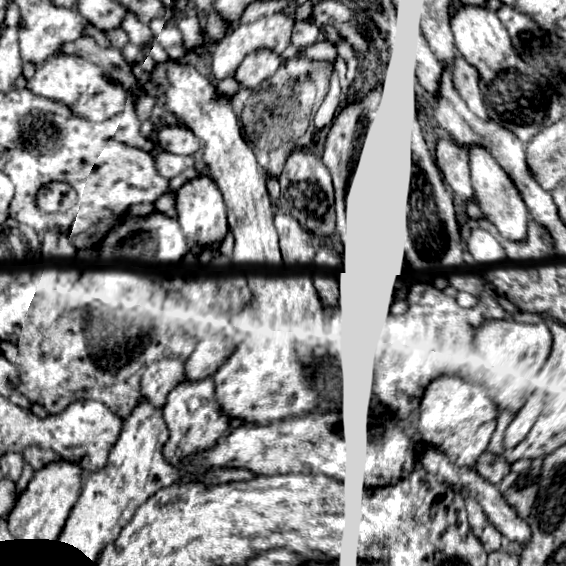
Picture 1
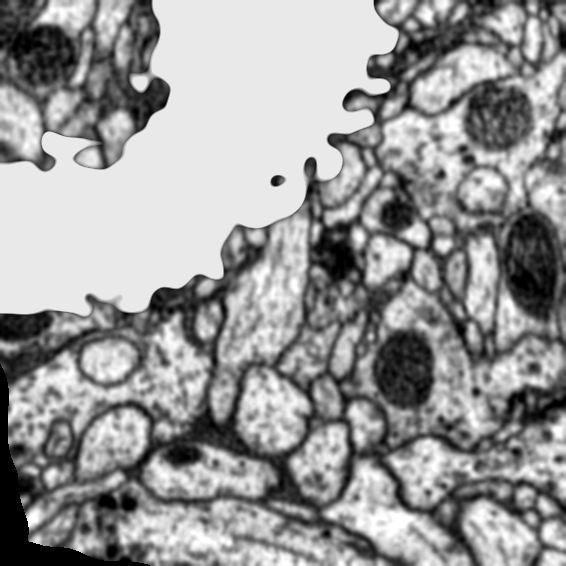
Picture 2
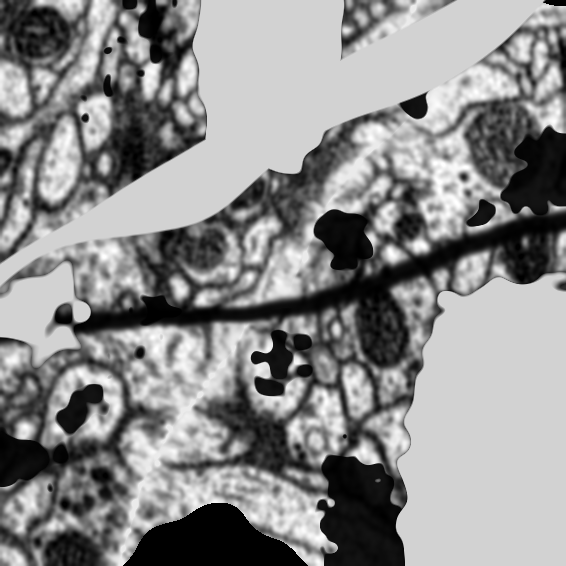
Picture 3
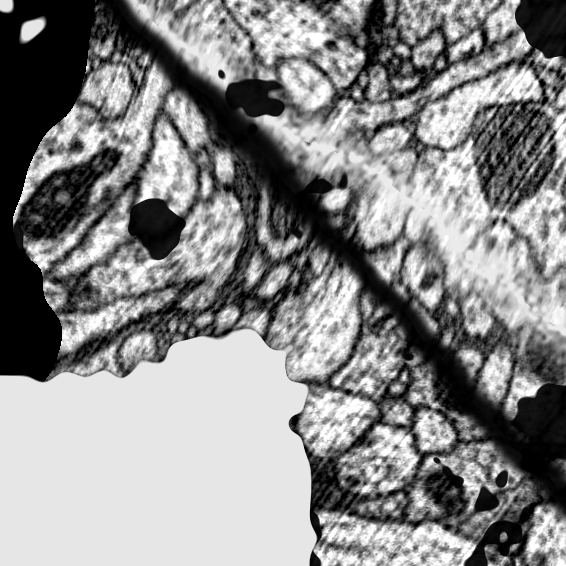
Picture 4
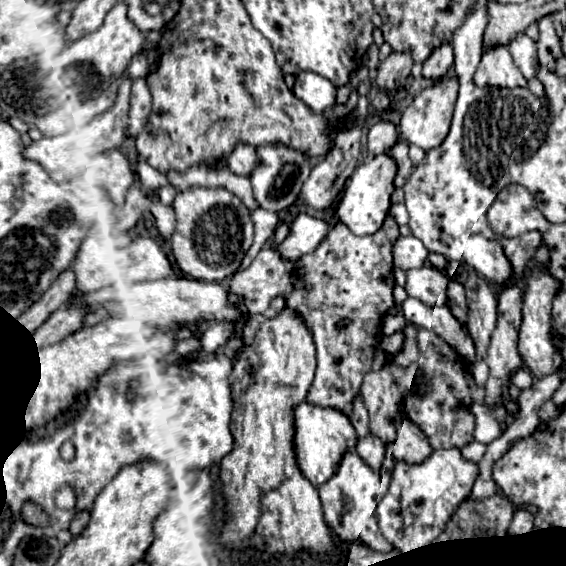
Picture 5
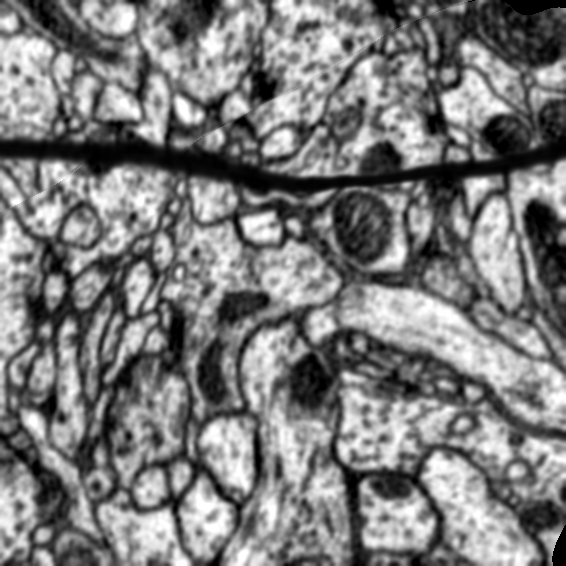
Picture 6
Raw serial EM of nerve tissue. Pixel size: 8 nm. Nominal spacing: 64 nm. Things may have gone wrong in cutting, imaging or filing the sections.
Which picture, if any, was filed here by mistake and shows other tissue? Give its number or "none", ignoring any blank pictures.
none

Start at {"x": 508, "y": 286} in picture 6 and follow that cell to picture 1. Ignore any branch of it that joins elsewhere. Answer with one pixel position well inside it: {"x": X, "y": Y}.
{"x": 499, "y": 202}

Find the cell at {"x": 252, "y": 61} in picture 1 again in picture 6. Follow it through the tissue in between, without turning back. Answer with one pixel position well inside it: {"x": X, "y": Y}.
{"x": 282, "y": 143}

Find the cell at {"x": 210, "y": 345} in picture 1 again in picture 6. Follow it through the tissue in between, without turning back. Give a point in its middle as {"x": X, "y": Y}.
{"x": 180, "y": 475}

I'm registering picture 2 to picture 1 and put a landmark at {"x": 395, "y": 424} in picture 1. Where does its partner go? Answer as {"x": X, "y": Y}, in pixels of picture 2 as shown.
{"x": 171, "y": 445}

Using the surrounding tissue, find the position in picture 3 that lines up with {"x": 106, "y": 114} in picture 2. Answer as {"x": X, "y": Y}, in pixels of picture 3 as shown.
{"x": 91, "y": 93}

